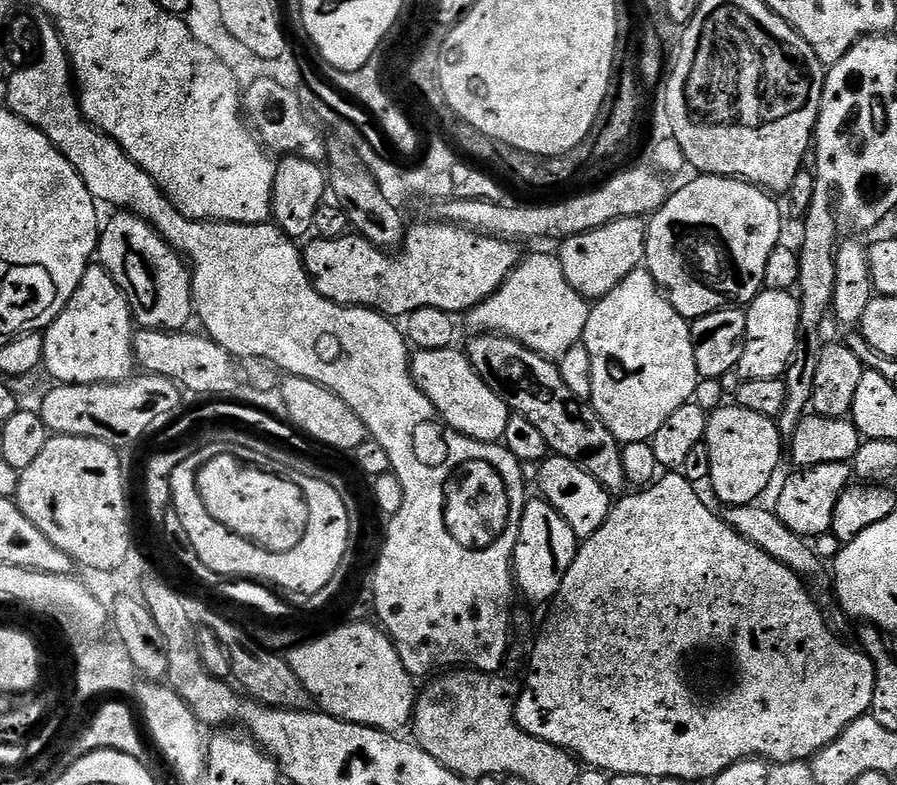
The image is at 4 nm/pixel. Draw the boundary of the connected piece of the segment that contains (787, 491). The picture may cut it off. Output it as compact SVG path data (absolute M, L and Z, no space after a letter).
M830 462L826 466L814 466L793 473L793 476L780 488L780 497L774 504L776 516L789 530L800 537L815 538L829 535L838 500L854 480L851 463Z

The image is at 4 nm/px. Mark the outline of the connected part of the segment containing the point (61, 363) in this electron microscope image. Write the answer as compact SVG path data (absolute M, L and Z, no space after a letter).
M89 266L78 282L71 298L63 301L57 317L51 325L43 329L44 362L43 371L53 376L56 384L119 384L137 371L136 357L132 355L134 321L132 308L124 296L124 291L114 282L112 275L99 266Z

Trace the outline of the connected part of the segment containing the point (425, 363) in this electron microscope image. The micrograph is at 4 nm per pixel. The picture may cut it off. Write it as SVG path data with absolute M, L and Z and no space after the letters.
M453 346L442 350L417 351L411 357L414 382L418 390L422 390L426 398L430 398L440 419L455 432L461 432L462 435L479 440L482 444L503 441L510 415L508 403L498 394L494 394L490 386L486 386L486 382L474 370L467 355L458 349L459 347Z

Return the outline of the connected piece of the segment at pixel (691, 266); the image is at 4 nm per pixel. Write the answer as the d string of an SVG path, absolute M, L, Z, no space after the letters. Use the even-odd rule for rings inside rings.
M700 174L695 178L697 180L690 181L685 188L677 192L675 189L668 201L651 213L646 224L648 237L644 251L648 273L666 293L674 310L689 322L723 308L751 304L764 288L766 262L770 262L770 254L781 243L780 208L775 195L747 180L731 176Z

